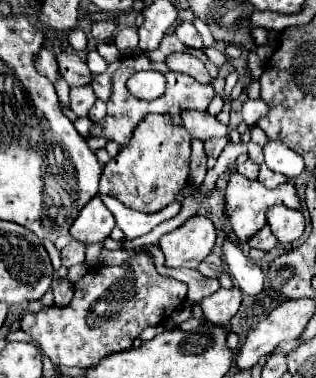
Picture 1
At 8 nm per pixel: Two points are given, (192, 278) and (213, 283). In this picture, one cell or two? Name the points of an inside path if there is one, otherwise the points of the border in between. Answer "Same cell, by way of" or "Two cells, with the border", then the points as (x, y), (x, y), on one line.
Same cell, by way of (202, 283)

